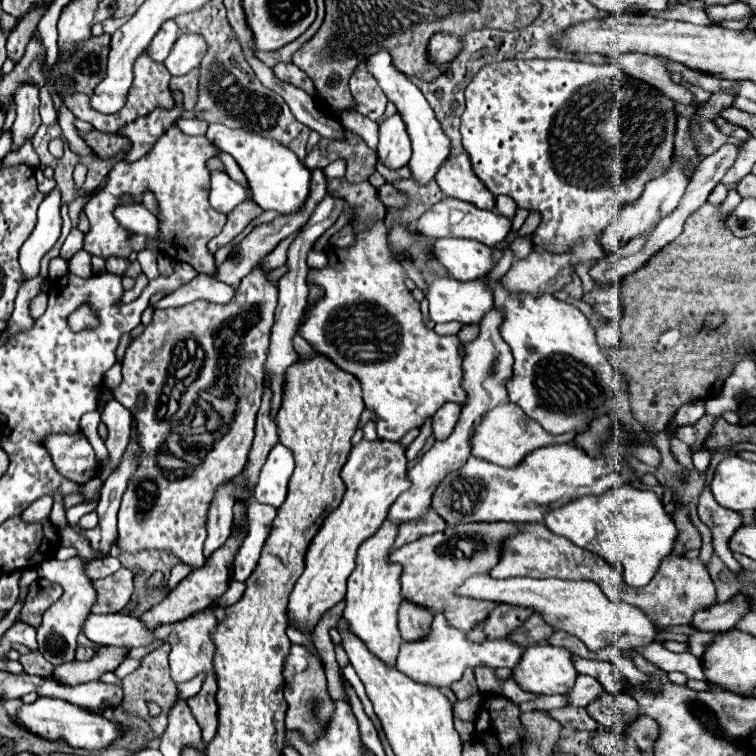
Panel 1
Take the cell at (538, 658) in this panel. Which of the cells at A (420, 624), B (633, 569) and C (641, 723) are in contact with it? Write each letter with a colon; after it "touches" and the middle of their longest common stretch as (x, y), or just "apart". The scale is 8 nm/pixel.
A: apart
B: apart
C: apart

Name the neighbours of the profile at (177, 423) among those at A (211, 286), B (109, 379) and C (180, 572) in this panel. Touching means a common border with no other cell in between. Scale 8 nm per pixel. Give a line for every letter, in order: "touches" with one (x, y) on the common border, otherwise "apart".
A: touches (198, 300)
B: touches (122, 377)
C: touches (186, 563)

